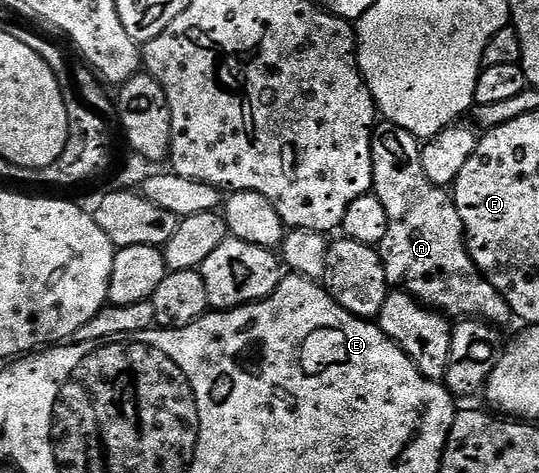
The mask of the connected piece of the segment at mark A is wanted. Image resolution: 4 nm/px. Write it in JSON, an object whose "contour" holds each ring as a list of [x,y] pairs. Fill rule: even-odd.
{"contour":[[[385,119],[375,124],[372,135],[372,192],[380,199],[380,203],[384,203],[384,211],[388,211],[388,231],[384,231],[380,254],[389,284],[409,293],[423,305],[447,318],[481,319],[495,327],[502,327],[512,317],[508,303],[474,266],[470,252],[466,249],[466,229],[462,225],[460,211],[456,211],[453,196],[445,188],[434,185],[425,175],[421,151],[419,138],[404,131],[404,127],[396,127],[396,123]]]}

